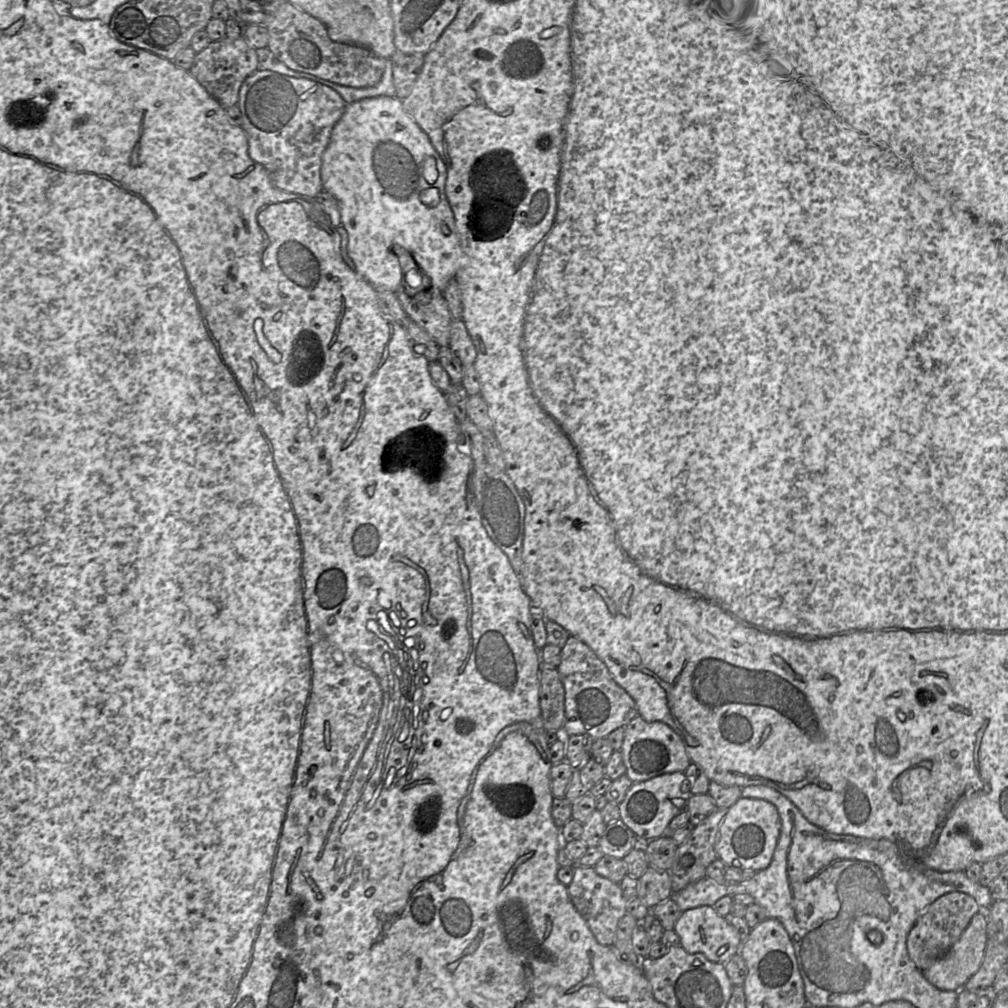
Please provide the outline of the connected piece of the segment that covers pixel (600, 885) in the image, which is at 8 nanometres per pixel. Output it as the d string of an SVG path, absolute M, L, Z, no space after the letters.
M576 866L572 882L567 887L570 900L596 941L612 947L620 919L626 914L627 900L618 884L597 874L593 867Z

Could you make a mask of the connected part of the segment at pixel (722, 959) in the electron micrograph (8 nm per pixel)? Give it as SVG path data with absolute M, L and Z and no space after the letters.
M699 906L683 911L673 930L680 939L680 946L690 954L703 954L709 961L725 964L734 954L740 952L743 941L724 917L718 915L712 906Z

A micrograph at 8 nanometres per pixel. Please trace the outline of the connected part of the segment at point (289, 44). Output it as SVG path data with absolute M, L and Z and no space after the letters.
M289 2L280 5L266 29L269 35L267 48L290 69L353 88L373 87L383 76L387 59L361 46L332 41L321 21Z

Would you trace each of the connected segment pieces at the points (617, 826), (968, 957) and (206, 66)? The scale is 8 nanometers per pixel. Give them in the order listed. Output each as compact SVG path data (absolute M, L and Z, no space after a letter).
M621 819L606 824L606 829L597 847L606 856L624 858L635 843L634 834Z
M978 912L950 950L927 969L925 978L945 991L959 991L979 969L987 944L987 921Z
M225 37L212 41L202 51L196 53L190 74L219 103L222 108L238 104L239 91L244 80L258 70L256 49L242 37Z

